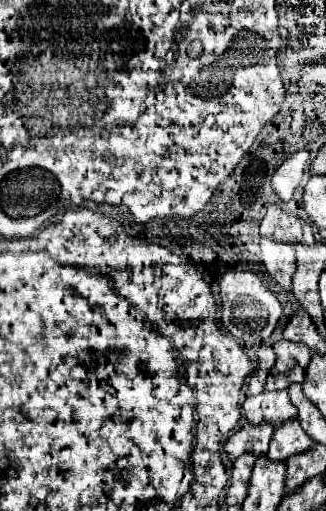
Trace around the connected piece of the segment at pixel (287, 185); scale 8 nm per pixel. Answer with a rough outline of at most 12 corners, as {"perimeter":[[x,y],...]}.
{"perimeter":[[308,150],[290,156],[272,176],[272,188],[290,202],[310,156]]}

